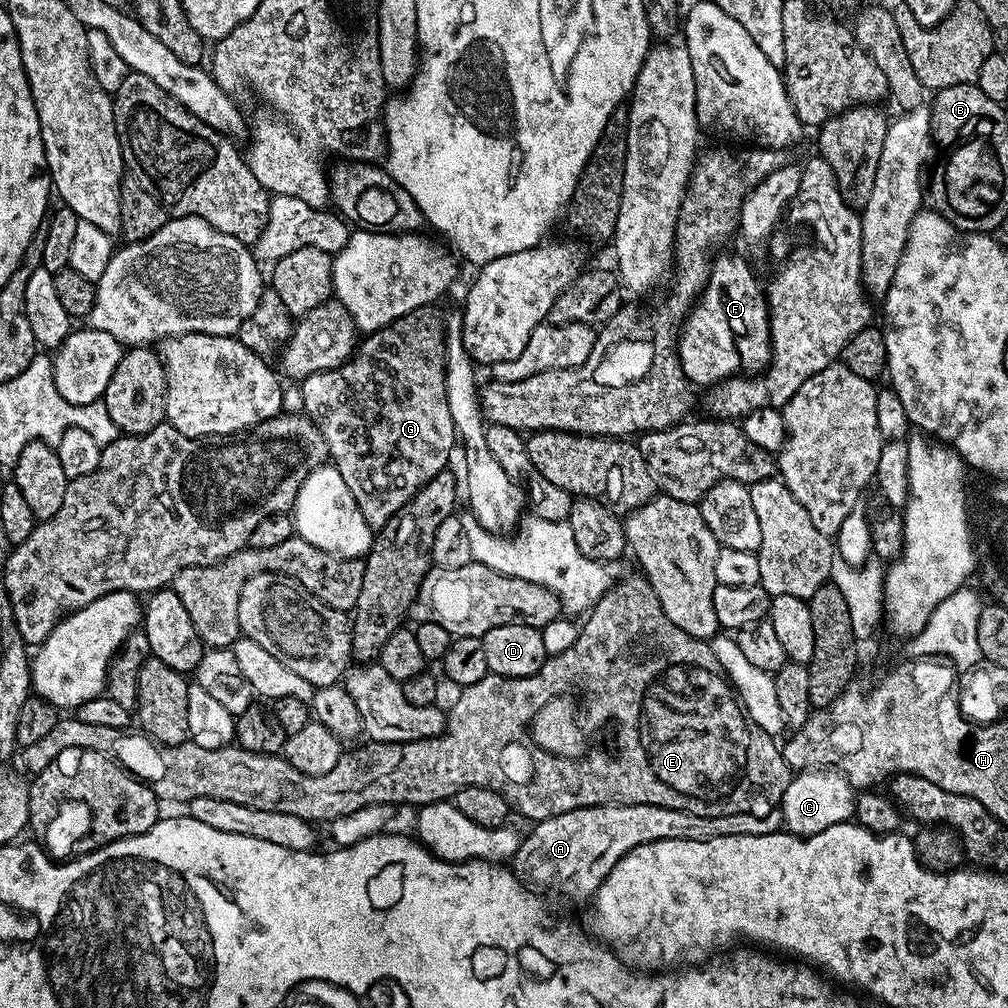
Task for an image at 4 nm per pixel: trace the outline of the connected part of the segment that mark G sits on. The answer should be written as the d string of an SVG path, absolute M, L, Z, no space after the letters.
M432 306L410 310L410 314L365 335L345 364L329 372L310 374L299 385L303 411L320 428L331 463L338 474L342 474L346 486L350 486L350 494L354 494L362 518L366 518L373 530L379 530L398 509L406 506L412 495L426 486L434 474L449 467L452 447L458 444L444 385L446 324L436 310Z

